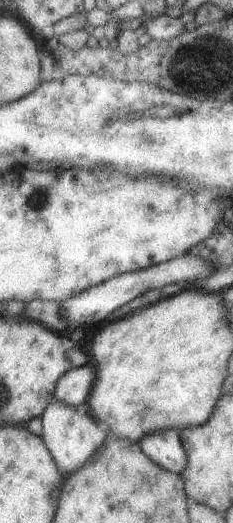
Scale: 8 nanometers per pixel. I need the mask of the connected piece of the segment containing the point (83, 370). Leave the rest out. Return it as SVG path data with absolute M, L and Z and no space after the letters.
M95 361L84 367L73 368L65 376L60 377L56 387L56 401L64 401L72 407L84 408L94 389L96 379L98 373L96 373Z

